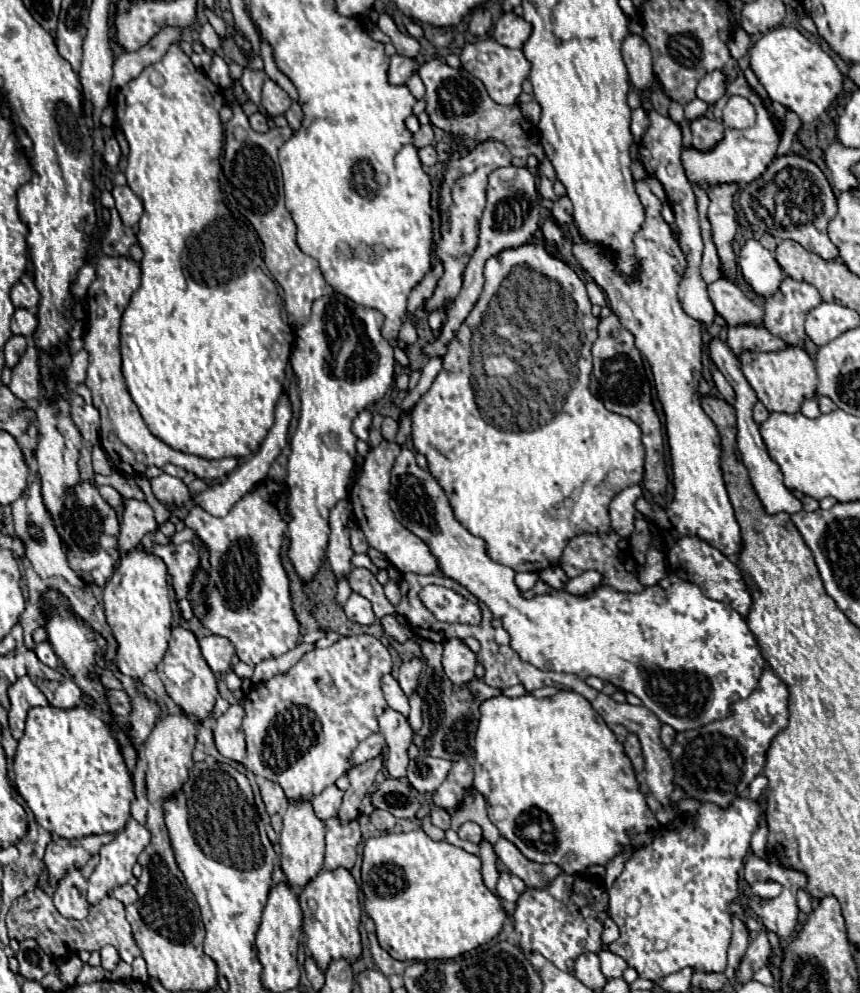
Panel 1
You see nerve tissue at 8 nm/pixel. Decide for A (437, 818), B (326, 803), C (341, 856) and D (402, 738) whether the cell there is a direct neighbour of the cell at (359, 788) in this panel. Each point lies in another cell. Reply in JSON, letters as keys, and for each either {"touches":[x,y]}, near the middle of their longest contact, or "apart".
{"A":"apart","B":{"touches":[340,804]},"C":{"touches":[346,822]},"D":{"touches":[384,762]}}

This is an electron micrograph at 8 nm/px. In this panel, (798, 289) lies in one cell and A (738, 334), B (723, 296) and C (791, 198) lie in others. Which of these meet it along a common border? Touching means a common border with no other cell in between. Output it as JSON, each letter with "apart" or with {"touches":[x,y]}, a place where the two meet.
{"A":{"touches":[773,334]},"B":{"touches":[762,316]},"C":"apart"}

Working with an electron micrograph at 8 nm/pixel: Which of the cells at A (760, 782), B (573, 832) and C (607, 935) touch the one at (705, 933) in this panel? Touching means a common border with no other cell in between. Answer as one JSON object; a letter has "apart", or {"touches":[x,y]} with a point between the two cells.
{"A":{"touches":[751,800]},"B":{"touches":[650,840]},"C":{"touches":[617,928]}}

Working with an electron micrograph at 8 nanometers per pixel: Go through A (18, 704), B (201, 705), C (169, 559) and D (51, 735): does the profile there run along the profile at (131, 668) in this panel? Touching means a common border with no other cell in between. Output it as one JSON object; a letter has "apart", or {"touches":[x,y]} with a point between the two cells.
{"A":"apart","B":{"touches":[166,650]},"C":{"touches":[163,564]},"D":"apart"}

